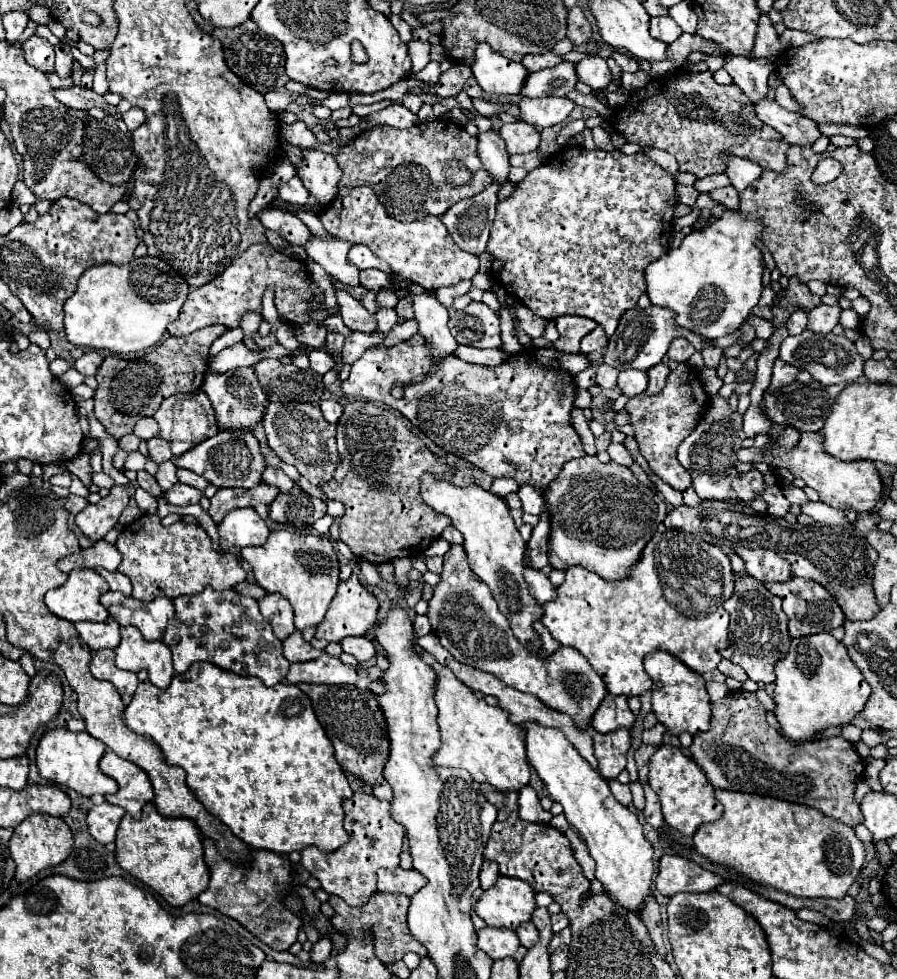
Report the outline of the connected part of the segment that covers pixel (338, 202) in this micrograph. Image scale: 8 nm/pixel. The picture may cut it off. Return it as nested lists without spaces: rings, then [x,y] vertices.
[[[360,186],[360,188],[354,188],[354,190],[342,188],[338,192],[336,200],[330,204],[330,208],[320,216],[320,220],[322,220],[324,228],[326,228],[326,232],[330,232],[330,234],[334,234],[334,236],[338,236],[342,240],[348,240],[352,244],[366,244],[378,258],[382,258],[384,262],[390,264],[394,274],[400,274],[400,276],[424,286],[426,290],[440,288],[440,286],[454,286],[460,280],[470,280],[472,276],[478,273],[478,268],[480,268],[478,256],[460,250],[454,244],[454,240],[450,238],[446,226],[442,226],[438,216],[424,216],[420,220],[402,224],[402,222],[398,222],[398,220],[394,220],[392,216],[386,214],[384,206],[378,202],[374,192],[370,188],[366,188],[366,186]]]

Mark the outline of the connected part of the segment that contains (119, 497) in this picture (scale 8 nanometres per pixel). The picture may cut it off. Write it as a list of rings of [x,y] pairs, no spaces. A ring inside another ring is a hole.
[[[114,486],[106,498],[100,498],[98,504],[86,506],[80,514],[76,514],[76,526],[92,540],[102,540],[108,530],[112,530],[126,508],[130,496],[124,486]]]

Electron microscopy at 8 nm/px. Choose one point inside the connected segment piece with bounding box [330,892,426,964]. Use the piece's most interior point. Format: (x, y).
(384, 916)

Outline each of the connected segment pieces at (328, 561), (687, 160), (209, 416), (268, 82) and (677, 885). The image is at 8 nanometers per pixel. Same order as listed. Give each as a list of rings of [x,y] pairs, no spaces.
[[[272,530],[266,544],[242,548],[242,558],[252,566],[258,586],[268,594],[282,594],[294,608],[298,630],[318,626],[338,588],[338,560],[334,544],[324,536],[302,536],[288,530]]]
[[[676,70],[664,84],[646,84],[640,98],[636,98],[636,90],[628,94],[628,100],[612,116],[616,132],[628,142],[672,154],[682,172],[690,172],[696,178],[724,172],[722,154],[752,160],[766,170],[782,172],[786,168],[786,150],[790,146],[774,128],[756,118],[750,100],[736,84],[718,84],[710,70]]]
[[[194,392],[194,394],[176,394],[170,396],[162,402],[162,406],[158,408],[158,412],[154,414],[158,426],[162,428],[162,438],[168,440],[172,444],[172,452],[174,456],[184,454],[186,450],[190,450],[192,446],[204,442],[206,438],[212,438],[214,434],[218,434],[216,422],[214,422],[214,412],[210,406],[210,400],[204,392]]]
[[[246,20],[244,24],[234,26],[234,28],[214,28],[212,36],[222,42],[226,66],[234,74],[238,74],[238,78],[242,82],[252,86],[256,92],[266,94],[270,90],[282,90],[284,84],[290,80],[284,70],[286,54],[284,54],[282,44],[278,44],[278,40],[266,36],[252,20]]]
[[[664,854],[660,858],[660,872],[654,884],[656,890],[670,898],[678,892],[710,892],[722,882],[722,876],[704,870],[692,860],[686,860],[678,854]]]

